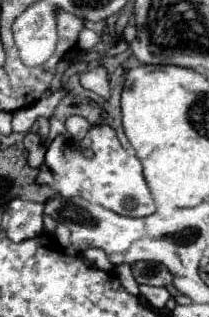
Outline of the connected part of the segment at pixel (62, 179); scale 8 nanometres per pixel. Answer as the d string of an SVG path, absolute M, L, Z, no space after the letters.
M108 126L92 128L82 140L82 146L94 150L94 158L86 160L80 152L74 152L68 170L58 176L54 188L58 194L72 198L80 196L92 204L104 206L122 216L150 216L156 212L154 198L142 174L142 164L136 156L130 156L118 142L116 132Z

